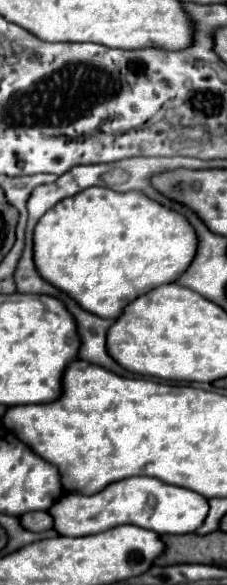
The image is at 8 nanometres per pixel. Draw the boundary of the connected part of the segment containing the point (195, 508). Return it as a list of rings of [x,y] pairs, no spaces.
[[[127,477],[107,485],[95,495],[63,495],[51,505],[49,515],[53,517],[53,529],[67,537],[101,533],[125,523],[151,529],[155,533],[193,533],[207,517],[207,499],[189,489],[157,481],[155,477]]]

